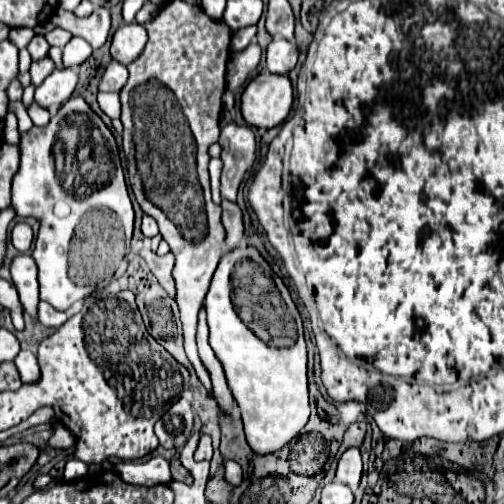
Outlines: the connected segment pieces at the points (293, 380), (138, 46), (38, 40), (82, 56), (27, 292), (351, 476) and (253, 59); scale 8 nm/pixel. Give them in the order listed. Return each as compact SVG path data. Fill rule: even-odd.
M237 248L223 254L211 288L205 298L207 324L209 324L209 344L215 356L221 360L233 398L239 404L245 434L249 446L257 454L269 454L279 450L283 444L291 442L301 434L309 420L309 390L307 390L307 348L303 336L289 348L277 348L261 338L257 338L237 316L231 300L229 272L233 272L235 262L249 260L249 248ZM229 256L233 256L232 269L229 268Z
M127 24L121 26L111 42L111 56L113 60L121 62L121 64L131 64L133 60L137 60L147 44L147 30L141 24Z
M35 36L31 42L29 42L29 46L27 46L27 50L31 52L31 56L33 56L33 60L43 60L43 58L47 58L49 56L49 42L43 38L43 36Z
M71 38L71 42L63 48L63 64L65 68L73 68L73 66L79 66L83 64L89 56L91 56L91 48L85 40L81 38Z
M19 254L11 260L11 280L19 292L19 300L25 312L37 322L37 304L39 304L39 290L37 290L37 266L31 254Z
M349 448L341 454L335 480L341 484L347 484L353 492L357 490L359 480L361 480L361 452L359 452L359 448Z
M253 44L237 54L231 54L231 58L227 62L227 88L231 92L241 88L247 82L251 70L257 68L259 60L261 60L261 46L259 44Z

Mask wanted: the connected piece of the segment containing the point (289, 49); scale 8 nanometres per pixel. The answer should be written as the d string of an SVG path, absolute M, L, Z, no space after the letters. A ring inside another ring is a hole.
M275 36L267 46L267 68L273 74L289 74L289 70L297 64L297 44L289 42L281 36Z

